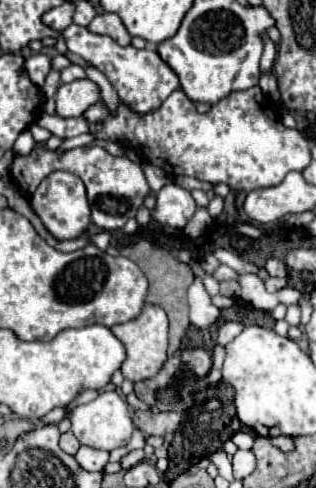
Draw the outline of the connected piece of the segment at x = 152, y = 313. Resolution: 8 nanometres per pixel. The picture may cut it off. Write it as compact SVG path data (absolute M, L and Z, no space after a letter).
M145 305L143 313L135 321L113 325L111 331L115 333L115 337L121 339L121 343L127 349L127 359L121 365L121 373L125 379L143 381L143 379L151 379L159 373L163 363L167 361L167 347L169 347L169 319L161 307Z

